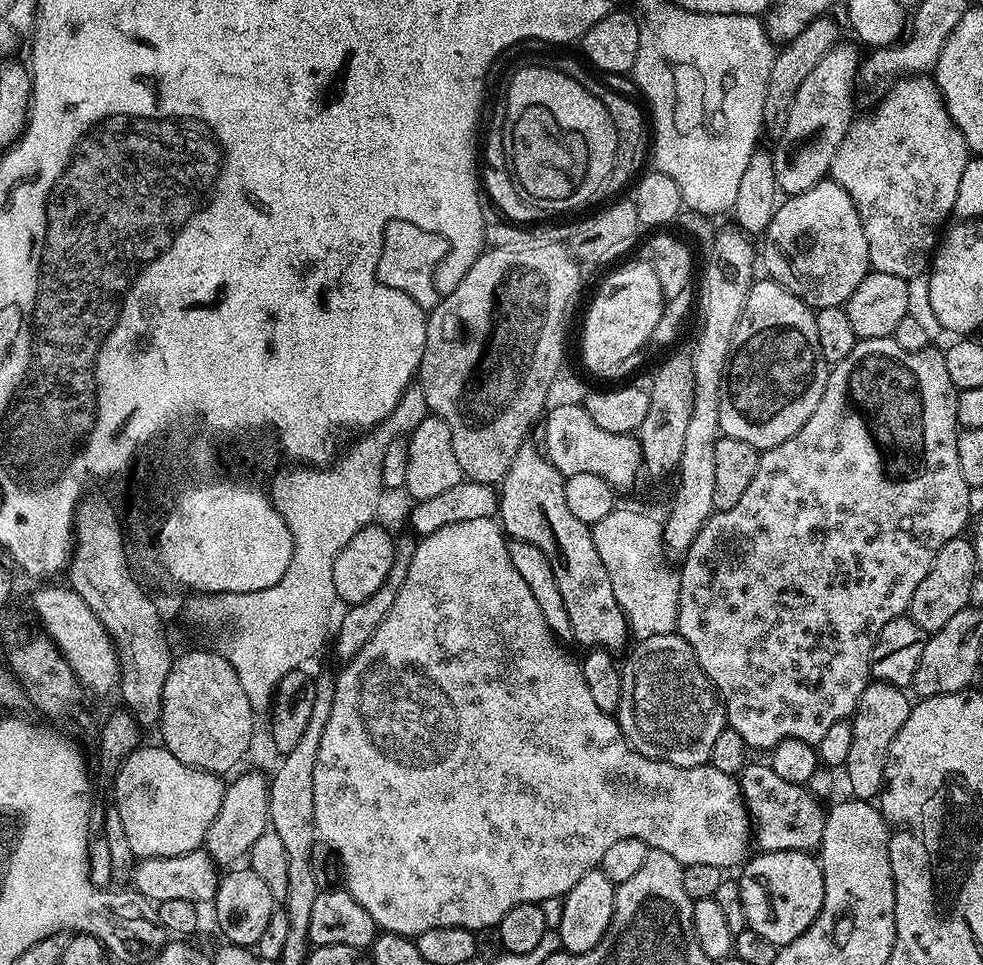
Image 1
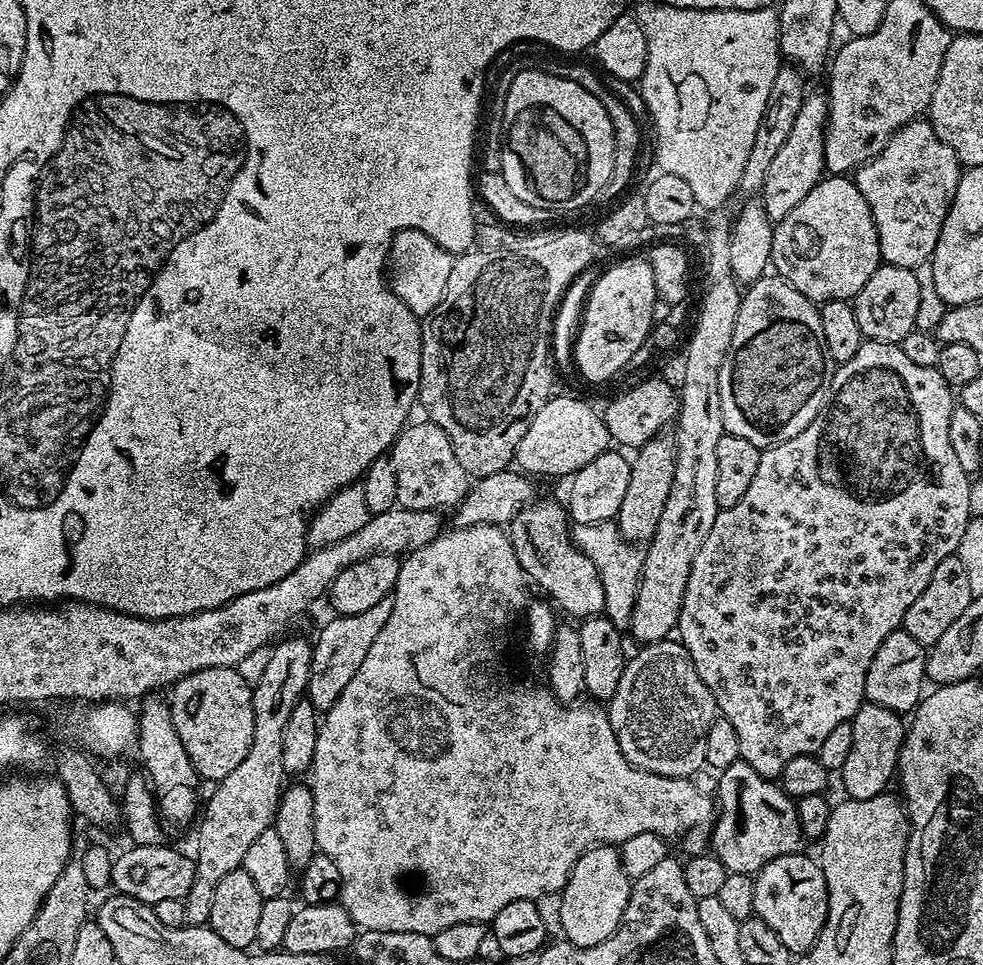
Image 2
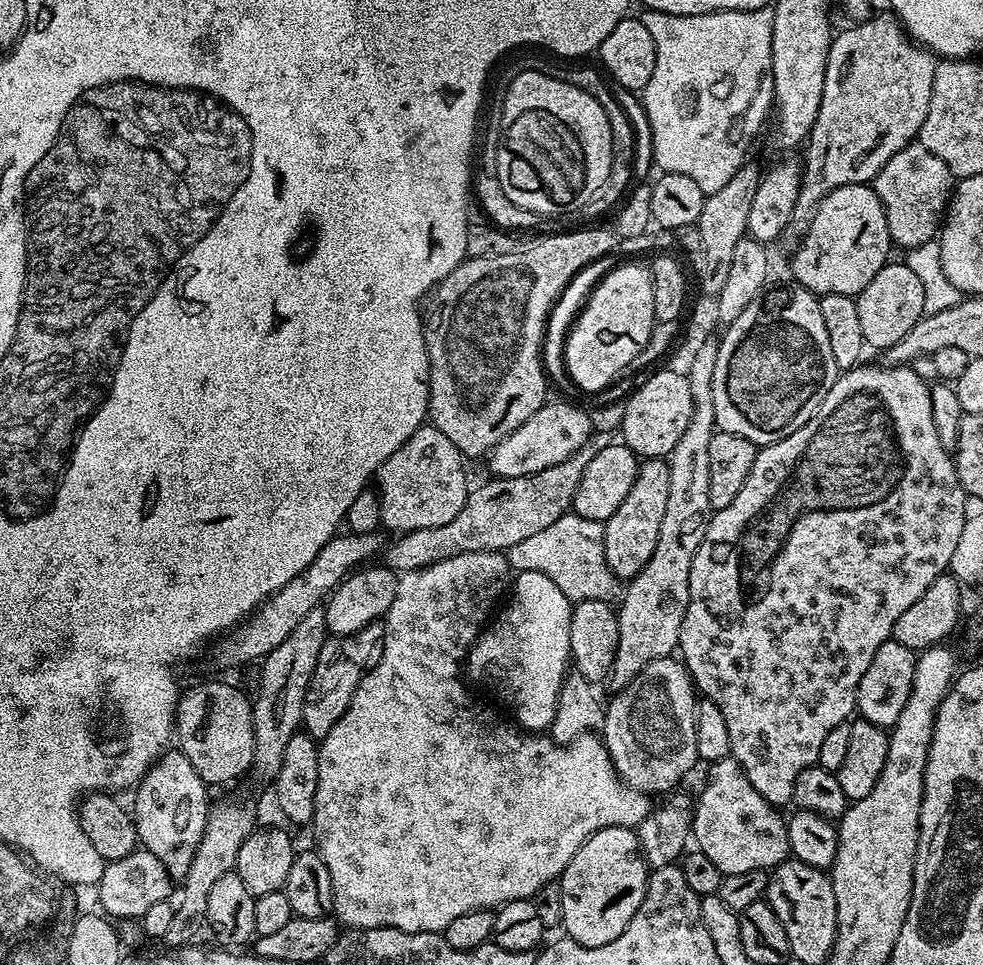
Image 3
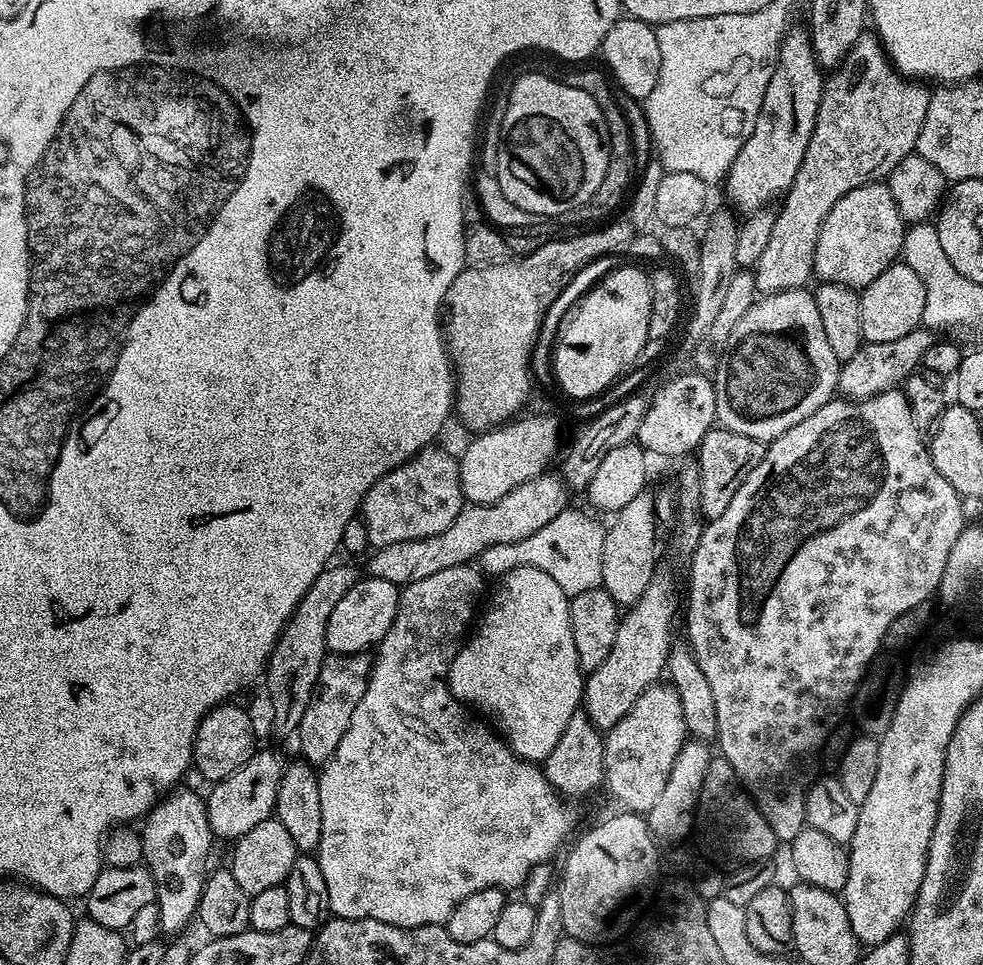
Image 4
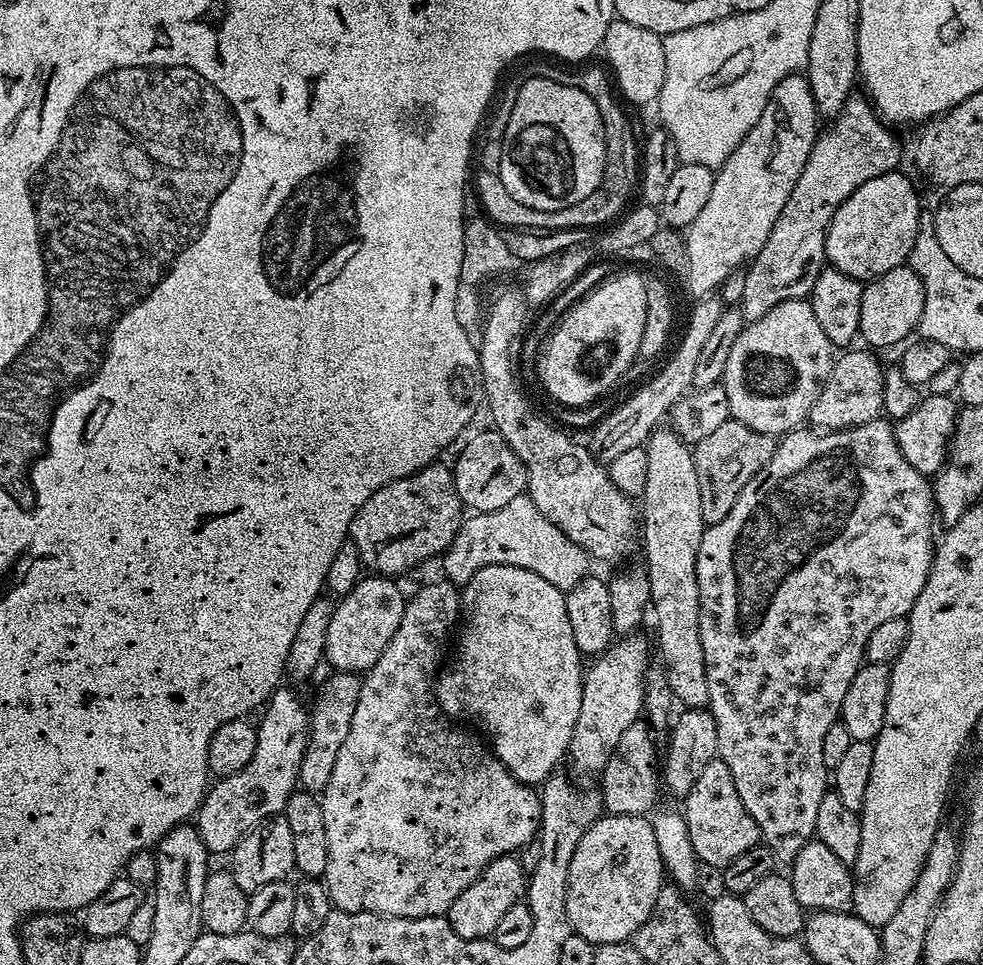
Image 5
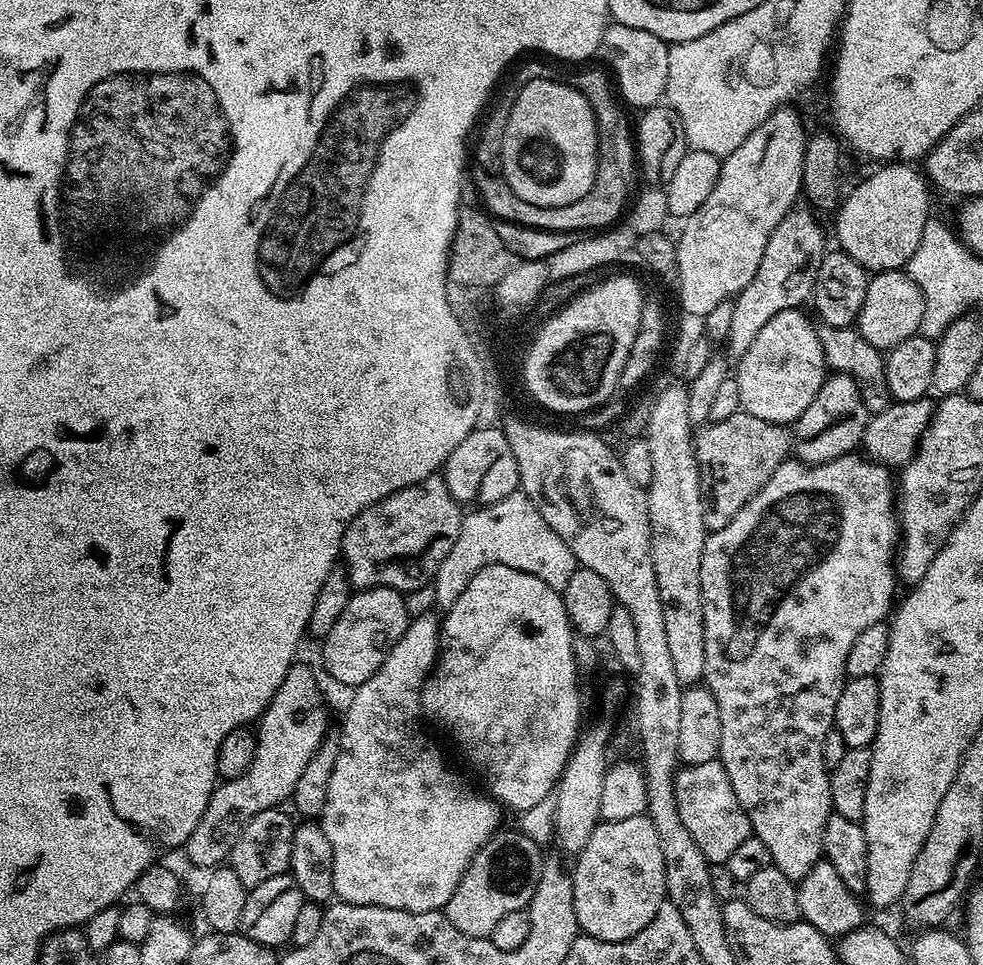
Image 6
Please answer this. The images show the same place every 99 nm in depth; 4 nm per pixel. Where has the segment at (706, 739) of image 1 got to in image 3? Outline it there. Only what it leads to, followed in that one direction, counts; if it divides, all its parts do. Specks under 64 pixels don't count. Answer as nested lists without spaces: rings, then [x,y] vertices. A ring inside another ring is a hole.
[[[663,656],[642,666],[642,670],[638,670],[638,674],[630,683],[619,689],[615,695],[612,701],[607,701],[602,729],[604,748],[610,754],[612,765],[616,767],[618,775],[634,790],[649,794],[671,793],[677,787],[675,784],[698,764],[694,738],[698,689],[693,684],[688,669],[679,659]]]

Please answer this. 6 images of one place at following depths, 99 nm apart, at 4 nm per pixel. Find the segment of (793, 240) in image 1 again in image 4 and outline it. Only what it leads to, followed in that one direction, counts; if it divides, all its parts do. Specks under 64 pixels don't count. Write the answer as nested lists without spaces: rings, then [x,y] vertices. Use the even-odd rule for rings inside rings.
[[[864,184],[860,188],[846,190],[846,194],[839,196],[828,207],[818,224],[808,271],[810,280],[811,276],[813,280],[811,283],[816,288],[838,288],[858,294],[863,288],[870,286],[870,282],[874,282],[874,278],[878,278],[878,274],[882,274],[888,264],[897,259],[901,235],[902,229],[896,222],[894,206],[883,187]]]

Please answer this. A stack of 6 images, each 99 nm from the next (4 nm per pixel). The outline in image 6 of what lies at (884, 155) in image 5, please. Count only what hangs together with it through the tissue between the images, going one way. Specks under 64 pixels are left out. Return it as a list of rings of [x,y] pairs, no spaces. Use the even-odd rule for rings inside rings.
[[[797,206],[788,211],[778,226],[774,226],[774,234],[770,234],[770,242],[766,242],[766,254],[762,254],[762,262],[758,262],[758,271],[734,298],[734,318],[731,319],[726,341],[729,357],[738,358],[746,354],[746,350],[750,350],[750,342],[758,338],[758,330],[762,330],[774,314],[809,303],[818,278],[818,266],[822,266],[826,251],[824,228],[816,221],[815,215],[817,213],[811,207]]]

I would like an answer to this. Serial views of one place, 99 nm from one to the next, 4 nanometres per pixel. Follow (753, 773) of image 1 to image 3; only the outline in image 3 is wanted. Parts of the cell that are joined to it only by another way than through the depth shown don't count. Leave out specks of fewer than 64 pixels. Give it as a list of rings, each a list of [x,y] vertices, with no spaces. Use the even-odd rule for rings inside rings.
[[[731,755],[722,758],[718,762],[707,765],[708,781],[704,784],[704,789],[697,795],[694,800],[694,811],[692,813],[692,836],[694,837],[695,847],[718,870],[725,876],[730,874],[746,874],[746,870],[771,870],[777,864],[784,863],[789,859],[788,850],[788,826],[785,817],[779,816],[777,809],[754,786],[750,786],[750,778],[740,768],[737,760],[733,760]]]

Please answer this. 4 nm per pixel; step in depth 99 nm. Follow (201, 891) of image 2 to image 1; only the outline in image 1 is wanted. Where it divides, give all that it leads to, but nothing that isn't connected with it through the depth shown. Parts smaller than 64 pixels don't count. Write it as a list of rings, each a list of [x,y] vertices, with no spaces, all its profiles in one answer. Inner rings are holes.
[[[244,772],[225,787],[222,806],[218,806],[218,814],[214,814],[214,822],[210,822],[210,830],[206,830],[202,845],[203,851],[217,866],[232,866],[243,861],[254,842],[269,831],[268,782],[265,773],[263,776],[260,772]]]

